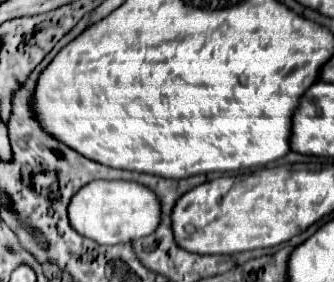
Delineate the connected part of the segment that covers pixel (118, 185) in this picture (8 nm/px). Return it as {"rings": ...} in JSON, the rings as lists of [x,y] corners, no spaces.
{"rings":[[[96,180],[88,182],[84,188],[80,188],[80,192],[76,192],[76,196],[72,196],[68,204],[68,220],[84,238],[98,244],[124,244],[156,230],[156,224],[160,222],[160,202],[156,194],[142,184],[124,180]]]}

